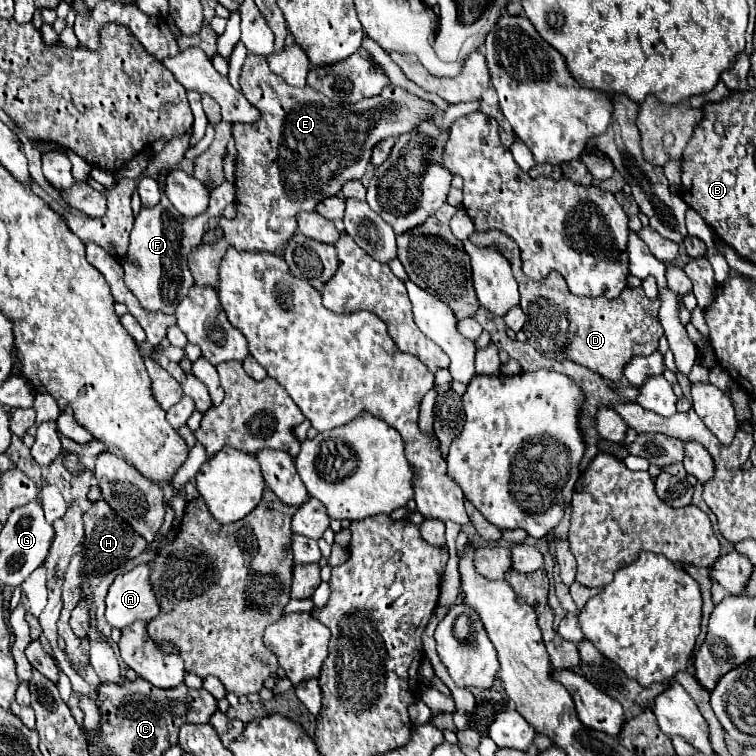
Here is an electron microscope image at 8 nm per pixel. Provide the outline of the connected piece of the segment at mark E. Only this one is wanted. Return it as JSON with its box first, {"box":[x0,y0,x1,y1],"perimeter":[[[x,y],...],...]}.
{"box":[188,54,438,288],"perimeter":[[[248,54],[246,62],[244,62],[244,66],[242,66],[240,88],[242,88],[242,94],[250,100],[250,104],[254,104],[254,106],[260,110],[262,118],[260,118],[260,122],[256,122],[256,126],[252,126],[252,124],[234,124],[234,126],[232,126],[232,138],[234,138],[236,148],[238,148],[238,158],[236,158],[236,210],[238,210],[238,216],[236,216],[234,220],[224,219],[219,221],[219,225],[224,231],[224,238],[222,238],[220,242],[212,244],[212,246],[200,244],[200,246],[190,254],[188,264],[190,264],[190,270],[192,270],[194,282],[196,282],[198,286],[214,286],[214,288],[216,288],[216,284],[218,284],[218,264],[220,264],[220,260],[222,260],[222,256],[224,256],[224,252],[226,252],[228,246],[236,246],[236,250],[252,250],[252,252],[274,252],[274,254],[280,254],[284,242],[288,242],[288,240],[294,236],[294,232],[298,230],[298,226],[296,226],[296,214],[298,214],[300,210],[314,210],[316,204],[318,204],[322,198],[336,196],[336,194],[340,192],[340,188],[344,186],[344,182],[354,180],[354,178],[360,180],[360,178],[364,176],[364,172],[366,172],[368,162],[370,162],[370,152],[372,152],[372,148],[374,148],[382,138],[406,134],[406,132],[410,132],[412,128],[418,128],[418,124],[422,124],[424,120],[438,116],[438,108],[436,108],[432,102],[422,100],[422,98],[418,98],[416,94],[412,94],[412,92],[408,92],[408,90],[404,90],[404,88],[400,88],[400,86],[394,86],[394,84],[388,84],[386,90],[382,90],[382,94],[372,96],[372,98],[368,98],[368,100],[360,100],[360,102],[356,102],[356,104],[352,104],[352,106],[342,106],[342,104],[330,102],[330,98],[326,98],[322,92],[318,92],[318,90],[314,90],[314,88],[310,88],[310,86],[294,88],[294,86],[286,84],[282,78],[278,78],[274,72],[268,70],[266,58],[254,56],[254,54]]]}

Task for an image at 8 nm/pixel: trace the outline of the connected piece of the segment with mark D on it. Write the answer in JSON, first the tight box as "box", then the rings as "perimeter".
{"box":[470,232,664,382],"perimeter":[[[474,232],[470,242],[476,246],[494,246],[498,248],[512,264],[512,272],[516,282],[520,284],[520,308],[526,314],[524,332],[542,356],[554,360],[572,360],[580,366],[598,372],[602,378],[610,382],[622,380],[622,366],[630,362],[630,358],[640,354],[652,354],[658,348],[658,340],[664,334],[662,324],[658,322],[658,296],[648,300],[642,288],[626,288],[618,298],[574,298],[568,290],[566,280],[560,272],[550,272],[542,280],[532,280],[522,274],[522,260],[516,242],[498,232]]]}

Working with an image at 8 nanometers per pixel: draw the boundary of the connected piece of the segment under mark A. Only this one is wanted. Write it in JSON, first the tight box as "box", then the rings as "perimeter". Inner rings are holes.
{"box":[106,564,158,628],"perimeter":[[[140,564],[120,574],[108,588],[106,620],[112,628],[126,628],[132,622],[148,622],[158,614],[158,600],[150,586],[150,566]]]}

